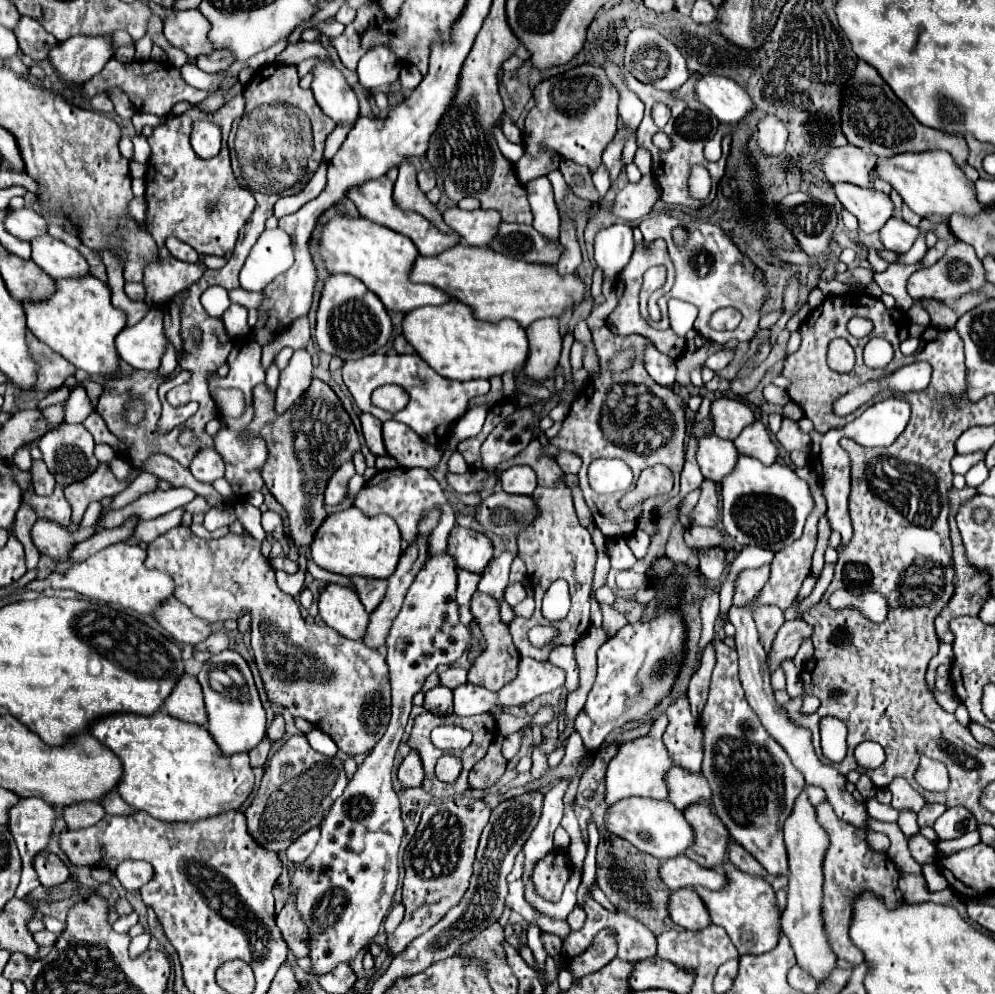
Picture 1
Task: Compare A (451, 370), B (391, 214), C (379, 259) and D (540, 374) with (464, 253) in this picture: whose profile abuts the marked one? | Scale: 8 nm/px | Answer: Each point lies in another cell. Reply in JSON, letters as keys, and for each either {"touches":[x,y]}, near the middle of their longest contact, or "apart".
{"A":{"touches":[485,319]},"B":{"touches":[441,251]},"C":{"touches":[426,283]},"D":{"touches":[542,318]}}

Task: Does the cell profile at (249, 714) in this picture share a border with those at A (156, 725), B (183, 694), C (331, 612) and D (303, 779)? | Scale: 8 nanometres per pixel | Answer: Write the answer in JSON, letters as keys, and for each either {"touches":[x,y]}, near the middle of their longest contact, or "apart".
{"A":{"touches":[217,745]},"B":{"touches":[205,711]},"C":"apart","D":"apart"}

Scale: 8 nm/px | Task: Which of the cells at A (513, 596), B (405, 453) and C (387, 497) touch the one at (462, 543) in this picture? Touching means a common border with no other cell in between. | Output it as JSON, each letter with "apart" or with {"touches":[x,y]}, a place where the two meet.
{"A":"apart","B":"apart","C":{"touches":[448,536]}}

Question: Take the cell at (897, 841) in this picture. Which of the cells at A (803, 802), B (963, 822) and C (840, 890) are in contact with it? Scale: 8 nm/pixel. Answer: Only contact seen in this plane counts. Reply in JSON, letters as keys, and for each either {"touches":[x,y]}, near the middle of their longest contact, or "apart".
{"A":"apart","B":"apart","C":{"touches":[893,862]}}

